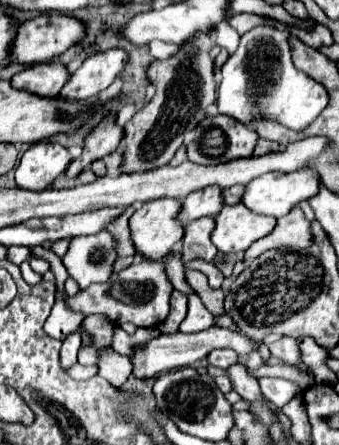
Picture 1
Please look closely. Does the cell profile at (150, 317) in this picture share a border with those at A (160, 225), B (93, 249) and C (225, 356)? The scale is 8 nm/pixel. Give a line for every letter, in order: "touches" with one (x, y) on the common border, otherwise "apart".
A: touches (149, 260)
B: touches (98, 282)
C: apart

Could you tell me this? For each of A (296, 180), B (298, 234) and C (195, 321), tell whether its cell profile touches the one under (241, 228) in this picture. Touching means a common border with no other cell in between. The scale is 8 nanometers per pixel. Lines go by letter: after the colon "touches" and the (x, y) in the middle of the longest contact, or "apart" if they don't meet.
A: touches (258, 213)
B: touches (264, 236)
C: apart

